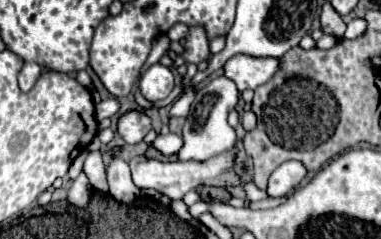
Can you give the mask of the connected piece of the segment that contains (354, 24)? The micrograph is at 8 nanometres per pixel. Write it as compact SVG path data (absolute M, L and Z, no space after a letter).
M359 17L351 19L347 23L347 29L351 29L351 33L349 33L349 37L345 35L345 39L357 39L357 37L361 37L365 33L365 19L359 19Z

